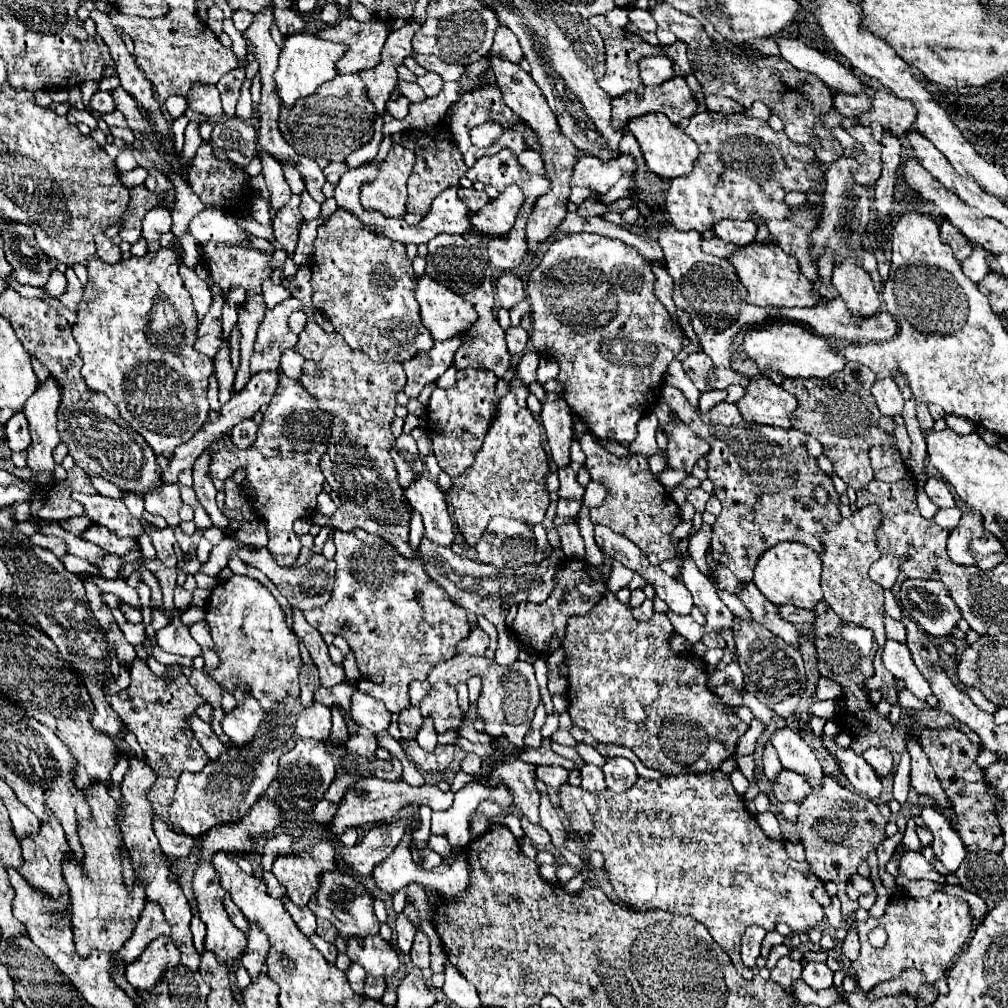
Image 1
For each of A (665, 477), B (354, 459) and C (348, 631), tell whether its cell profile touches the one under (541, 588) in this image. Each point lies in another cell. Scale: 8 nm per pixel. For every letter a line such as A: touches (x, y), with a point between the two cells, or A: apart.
A: apart
B: touches (419, 554)
C: touches (444, 589)

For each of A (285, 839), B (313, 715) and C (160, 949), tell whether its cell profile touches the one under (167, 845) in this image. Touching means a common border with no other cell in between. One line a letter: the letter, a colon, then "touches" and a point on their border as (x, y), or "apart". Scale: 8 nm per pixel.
A: apart
B: touches (179, 830)
C: apart

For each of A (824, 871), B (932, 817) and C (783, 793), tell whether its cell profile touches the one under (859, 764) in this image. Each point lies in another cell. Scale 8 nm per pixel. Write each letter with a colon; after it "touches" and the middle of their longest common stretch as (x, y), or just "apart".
A: touches (862, 794)
B: apart
C: apart

